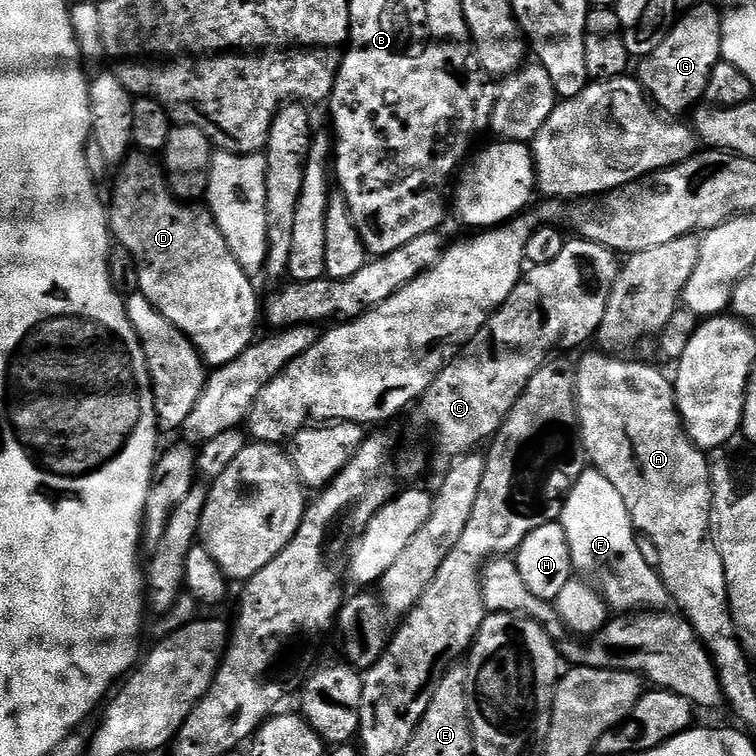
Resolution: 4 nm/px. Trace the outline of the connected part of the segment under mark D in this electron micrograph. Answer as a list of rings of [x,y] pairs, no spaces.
[[[133,151],[124,159],[115,176],[108,222],[111,235],[120,239],[117,240],[119,247],[130,250],[134,258],[140,283],[138,291],[170,323],[178,326],[182,334],[186,334],[209,369],[215,370],[234,362],[234,358],[241,356],[254,343],[256,320],[258,324],[262,316],[262,300],[259,295],[256,297],[253,277],[244,272],[234,254],[230,254],[230,246],[226,246],[226,238],[222,238],[222,230],[211,211],[207,207],[176,199],[161,161],[155,155]]]

